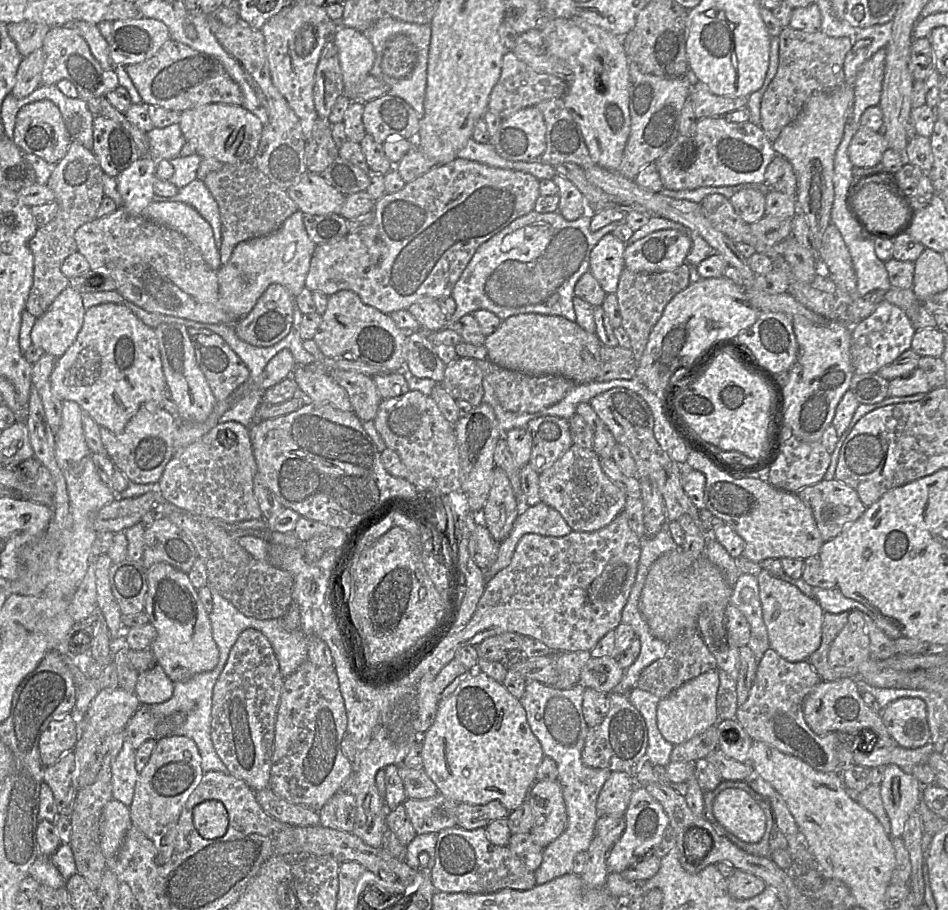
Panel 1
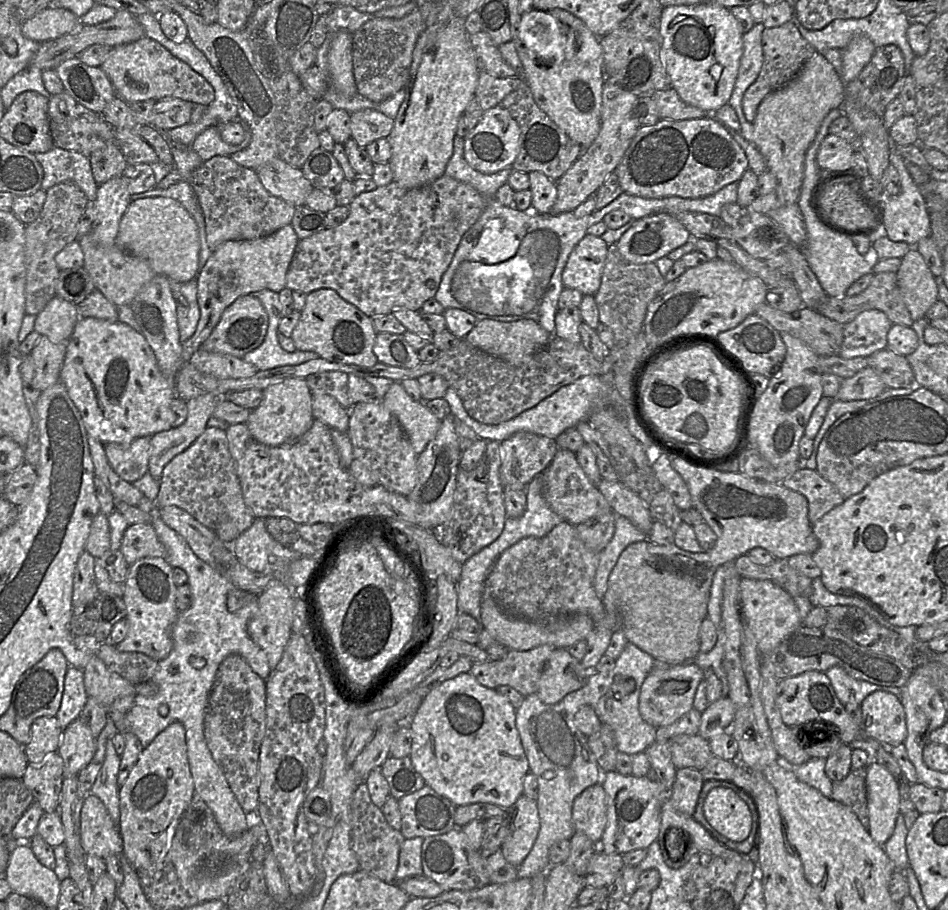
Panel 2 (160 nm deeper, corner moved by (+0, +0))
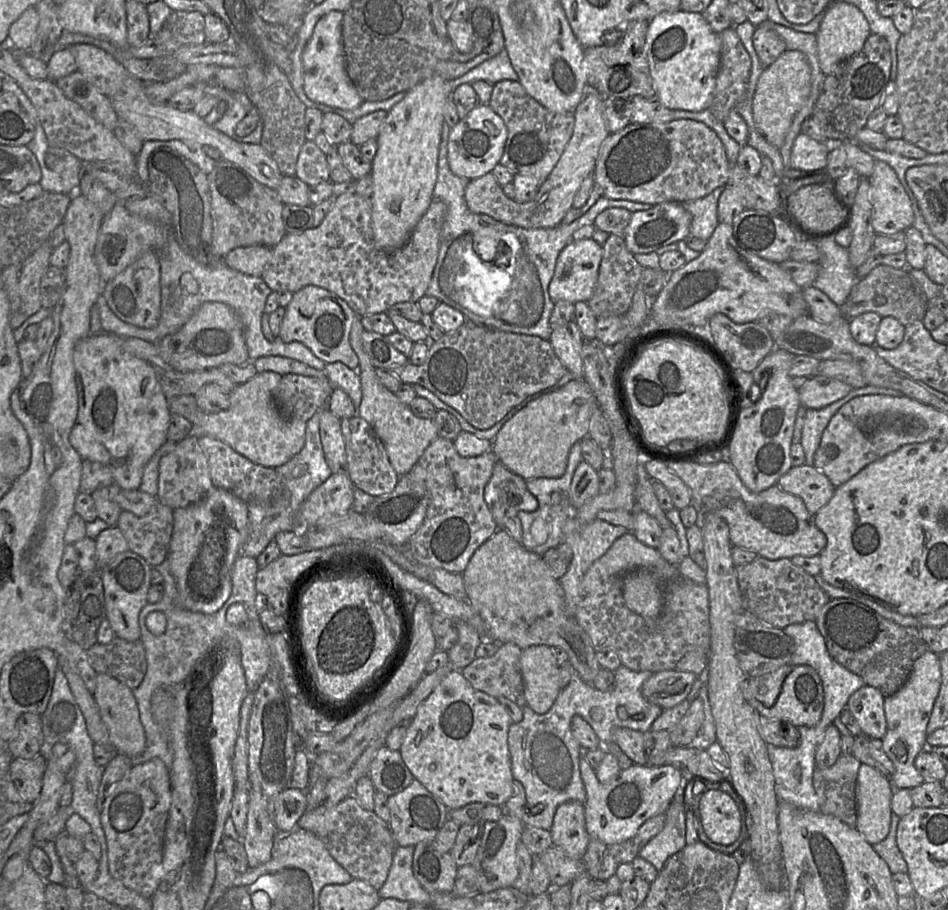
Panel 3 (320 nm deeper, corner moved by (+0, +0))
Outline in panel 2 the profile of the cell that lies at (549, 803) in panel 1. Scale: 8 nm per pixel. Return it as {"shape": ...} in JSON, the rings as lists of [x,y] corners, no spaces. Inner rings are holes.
{"shape":[[[522,794],[514,805],[506,810],[508,833],[500,848],[504,858],[519,870],[540,830],[537,801]]]}

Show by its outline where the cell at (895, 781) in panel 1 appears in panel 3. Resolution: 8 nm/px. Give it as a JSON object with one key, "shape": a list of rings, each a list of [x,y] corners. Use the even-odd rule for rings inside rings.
{"shape":[[[867,764],[858,770],[855,796],[856,830],[870,844],[883,841],[891,823],[893,785],[888,777]]]}

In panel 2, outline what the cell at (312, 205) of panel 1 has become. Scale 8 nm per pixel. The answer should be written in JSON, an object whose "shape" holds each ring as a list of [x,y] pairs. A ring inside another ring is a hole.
{"shape":[[[279,157],[261,166],[256,174],[266,191],[294,208],[304,206],[314,188],[301,169],[288,165]]]}

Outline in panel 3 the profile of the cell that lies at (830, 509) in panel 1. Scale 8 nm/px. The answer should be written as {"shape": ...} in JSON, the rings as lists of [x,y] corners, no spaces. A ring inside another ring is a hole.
{"shape":[[[807,464],[792,466],[779,478],[777,485],[799,496],[812,515],[832,499],[836,489],[823,472]]]}

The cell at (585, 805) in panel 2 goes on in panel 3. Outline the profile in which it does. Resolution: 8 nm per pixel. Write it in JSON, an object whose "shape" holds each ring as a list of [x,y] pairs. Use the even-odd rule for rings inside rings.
{"shape":[[[575,800],[562,803],[555,811],[549,831],[554,847],[570,858],[581,860],[591,838],[586,829],[584,803]]]}

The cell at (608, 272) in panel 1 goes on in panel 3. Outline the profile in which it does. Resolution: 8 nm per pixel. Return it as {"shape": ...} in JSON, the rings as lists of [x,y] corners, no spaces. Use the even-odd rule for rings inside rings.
{"shape":[[[592,238],[572,240],[560,252],[553,277],[549,284],[549,295],[556,303],[560,300],[566,300],[571,303],[578,301],[588,302],[593,296],[600,264],[603,257],[603,245]]]}

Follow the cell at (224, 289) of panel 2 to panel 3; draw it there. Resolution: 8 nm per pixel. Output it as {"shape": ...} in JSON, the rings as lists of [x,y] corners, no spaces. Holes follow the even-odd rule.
{"shape":[[[255,245],[230,250],[220,259],[230,268],[241,273],[261,277],[272,257],[272,247]]]}

